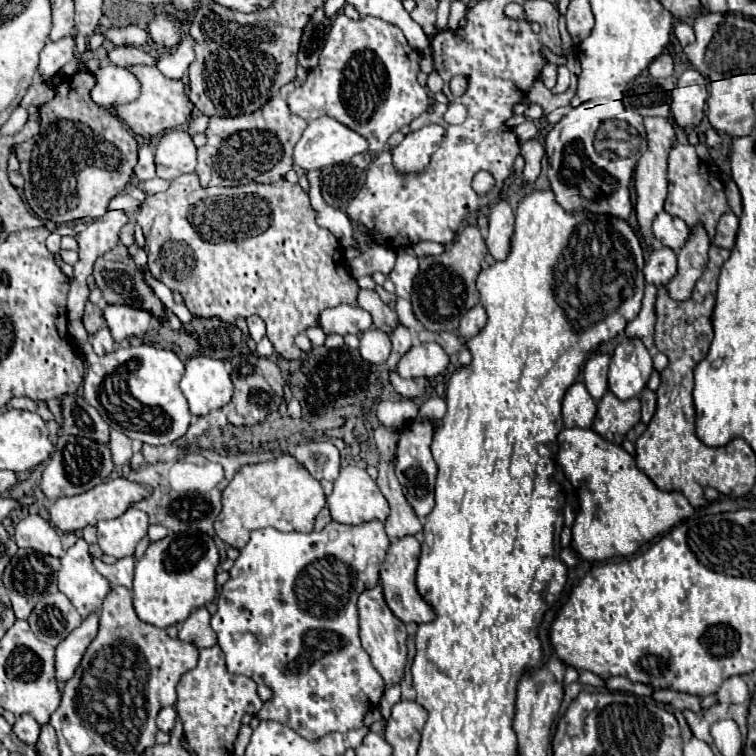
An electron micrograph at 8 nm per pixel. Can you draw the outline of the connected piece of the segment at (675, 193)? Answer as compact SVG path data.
M674 144L668 156L668 198L664 210L670 216L678 216L688 226L696 226L702 222L706 228L716 228L722 214L730 212L730 206L726 202L722 180L718 180L714 174L708 172L708 166L698 160L696 150L692 144Z

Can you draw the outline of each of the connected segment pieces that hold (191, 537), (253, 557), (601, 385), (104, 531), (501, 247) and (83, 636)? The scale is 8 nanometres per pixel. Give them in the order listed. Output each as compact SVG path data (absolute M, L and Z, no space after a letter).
M204 532L174 534L152 542L134 570L134 608L142 622L168 628L184 622L196 608L216 598L216 568L220 566L220 554L214 538Z
M378 520L366 522L362 526L346 526L346 524L330 522L324 530L310 532L310 534L278 532L274 528L262 528L262 530L252 532L250 542L240 550L240 556L236 558L236 562L230 570L230 580L222 586L222 590L218 594L218 610L212 616L212 628L218 636L218 646L226 654L226 668L230 670L230 674L242 674L242 676L252 678L256 684L270 686L272 698L270 698L270 702L264 702L262 710L256 714L260 720L276 720L276 722L288 724L290 728L294 728L298 734L302 734L308 740L320 738L328 732L346 732L346 730L354 730L354 728L364 726L366 712L372 710L374 706L378 706L378 702L386 690L386 684L382 682L382 676L378 674L378 670L374 670L370 656L366 654L366 650L360 644L356 600L358 600L358 594L362 590L378 584L378 570L380 570L380 564L384 560L388 544L390 542L388 542L388 536L384 532L384 524Z
M598 352L592 354L584 366L584 384L594 400L600 400L608 390L608 364L610 364L610 354Z
M132 506L120 518L98 522L96 528L102 552L114 558L126 558L134 554L136 544L146 536L148 514Z
M500 200L490 208L488 218L490 230L486 236L486 246L488 252L494 256L494 260L498 262L498 258L506 258L506 254L510 254L510 234L514 234L514 214L508 202Z
M88 616L78 628L74 628L66 640L62 640L56 648L56 680L58 684L64 684L74 676L74 670L78 668L86 648L94 640L98 632L98 616Z

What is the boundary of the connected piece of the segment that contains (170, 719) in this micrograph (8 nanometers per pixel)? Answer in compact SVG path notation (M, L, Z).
M162 708L158 718L156 718L156 724L162 732L172 732L172 728L176 724L176 710L174 708Z

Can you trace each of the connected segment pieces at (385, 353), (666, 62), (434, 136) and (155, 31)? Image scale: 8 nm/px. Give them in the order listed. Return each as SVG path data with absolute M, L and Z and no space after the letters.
M372 328L360 336L360 354L370 364L384 364L390 356L390 338L386 332Z
M668 52L660 54L658 58L654 58L654 62L648 66L648 72L654 78L668 78L674 72L674 64L672 64L672 56Z
M438 124L406 134L402 144L392 148L392 160L398 174L422 174L422 170L430 164L432 154L438 150L442 136L444 128Z
M160 14L156 16L150 24L148 24L148 34L152 36L152 40L164 48L174 48L180 42L180 26L178 20Z

